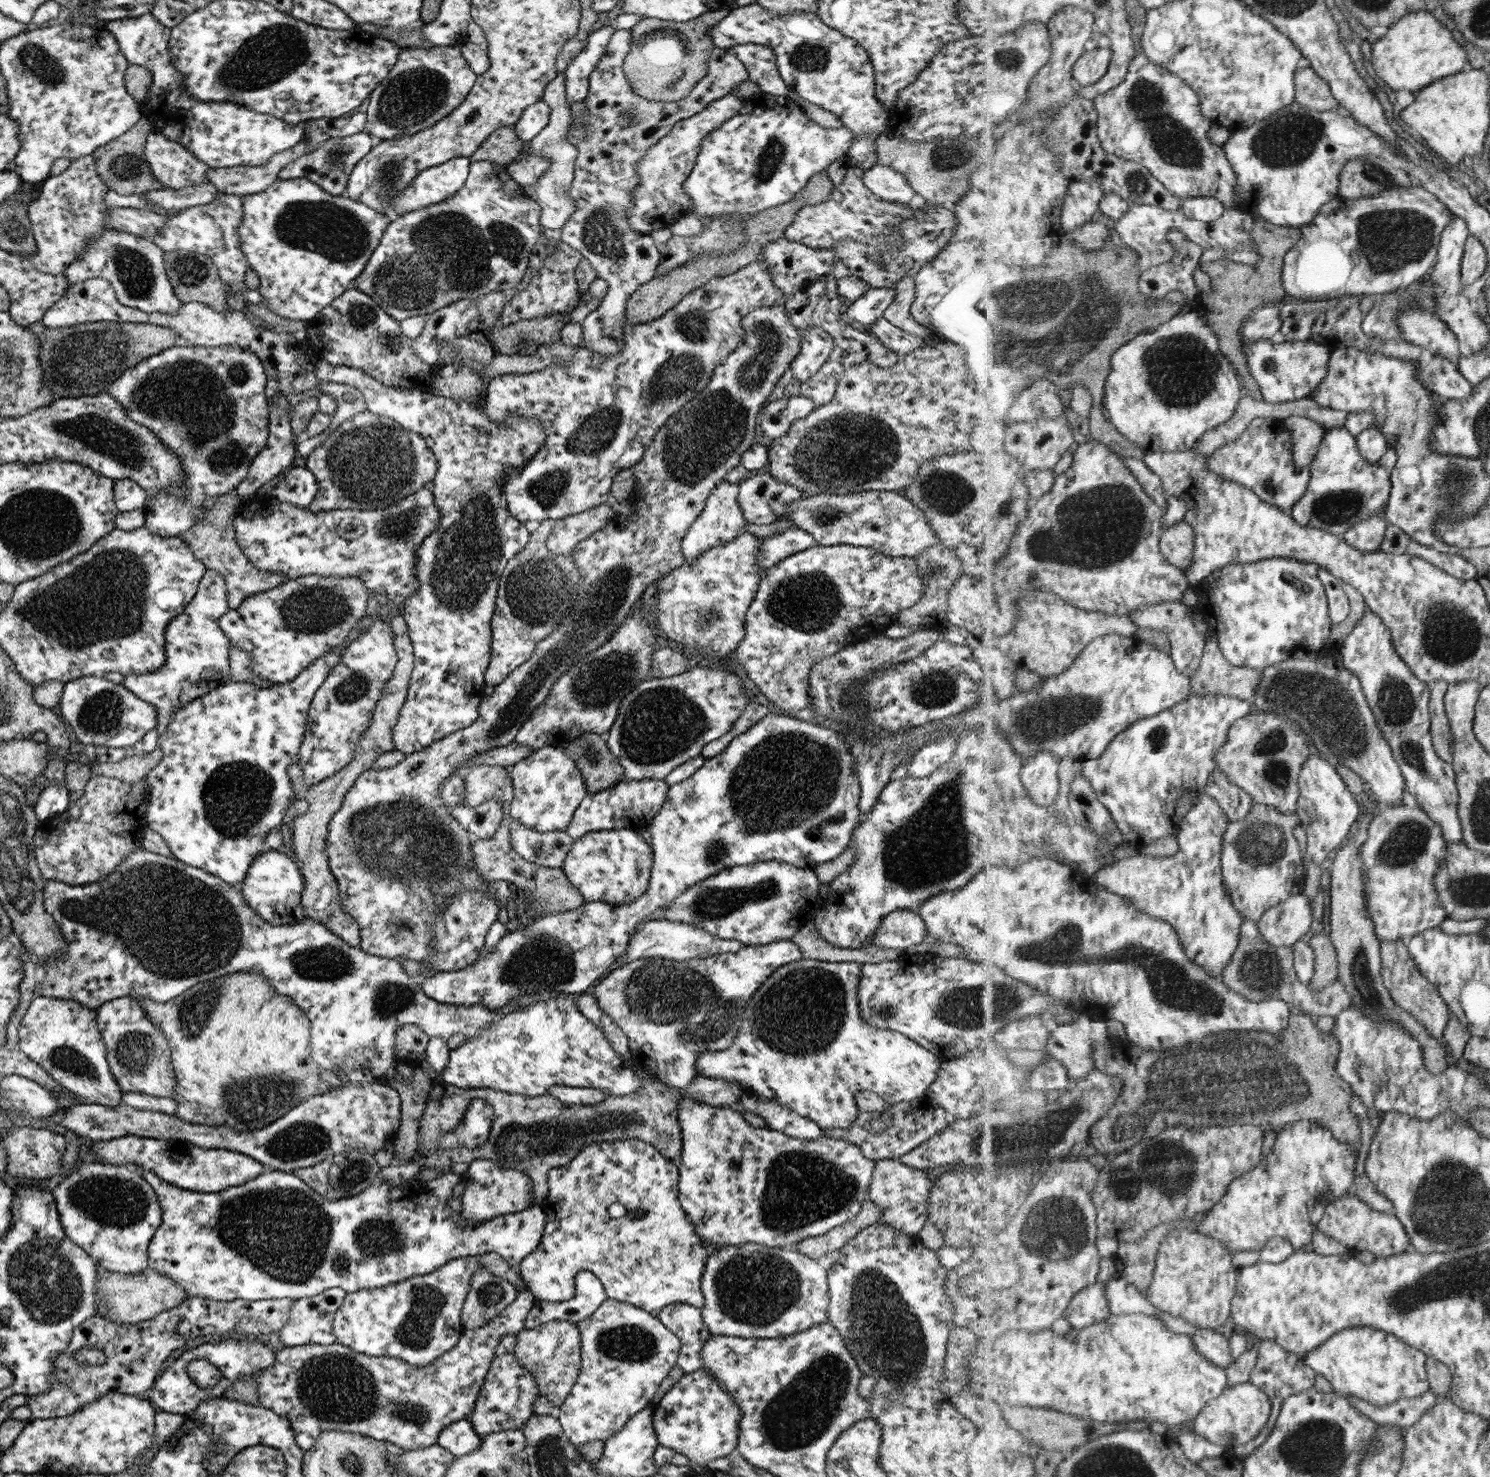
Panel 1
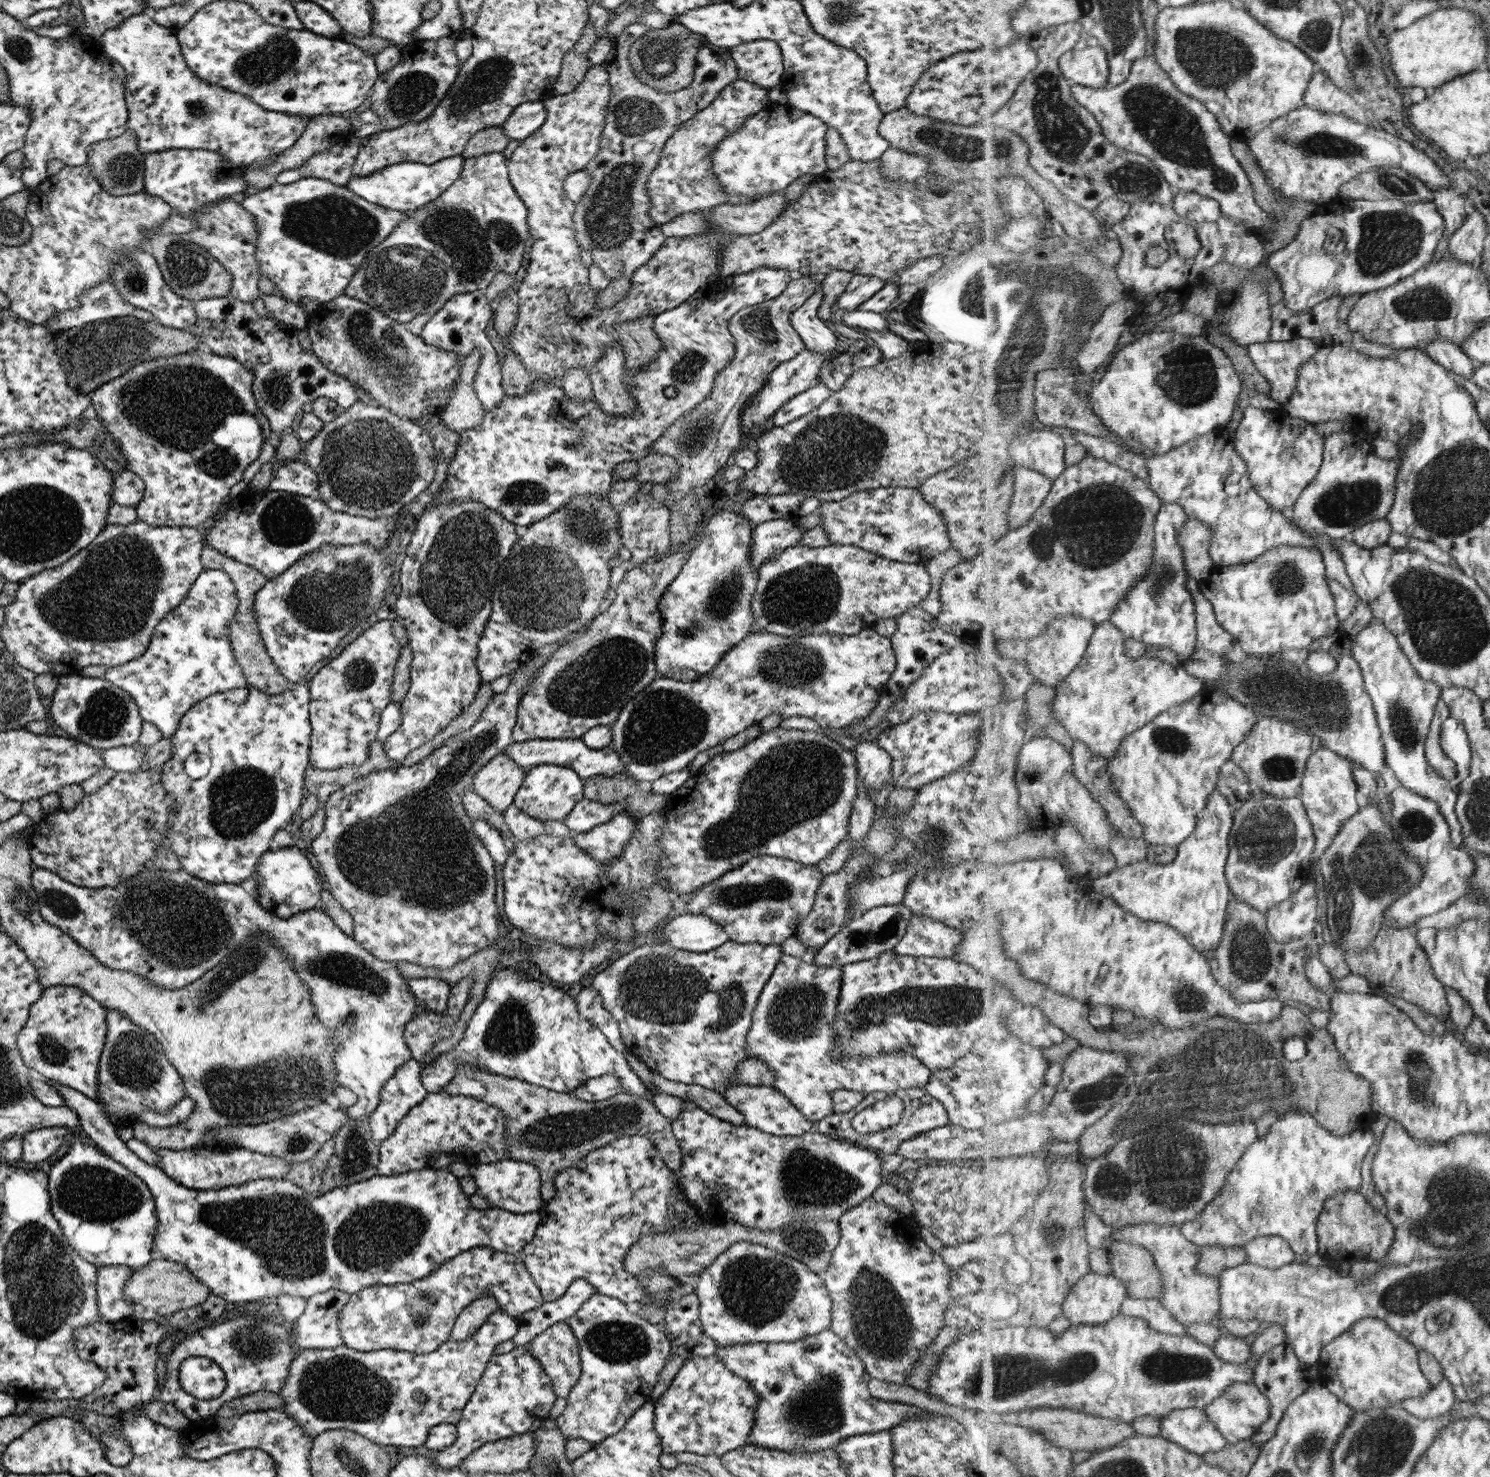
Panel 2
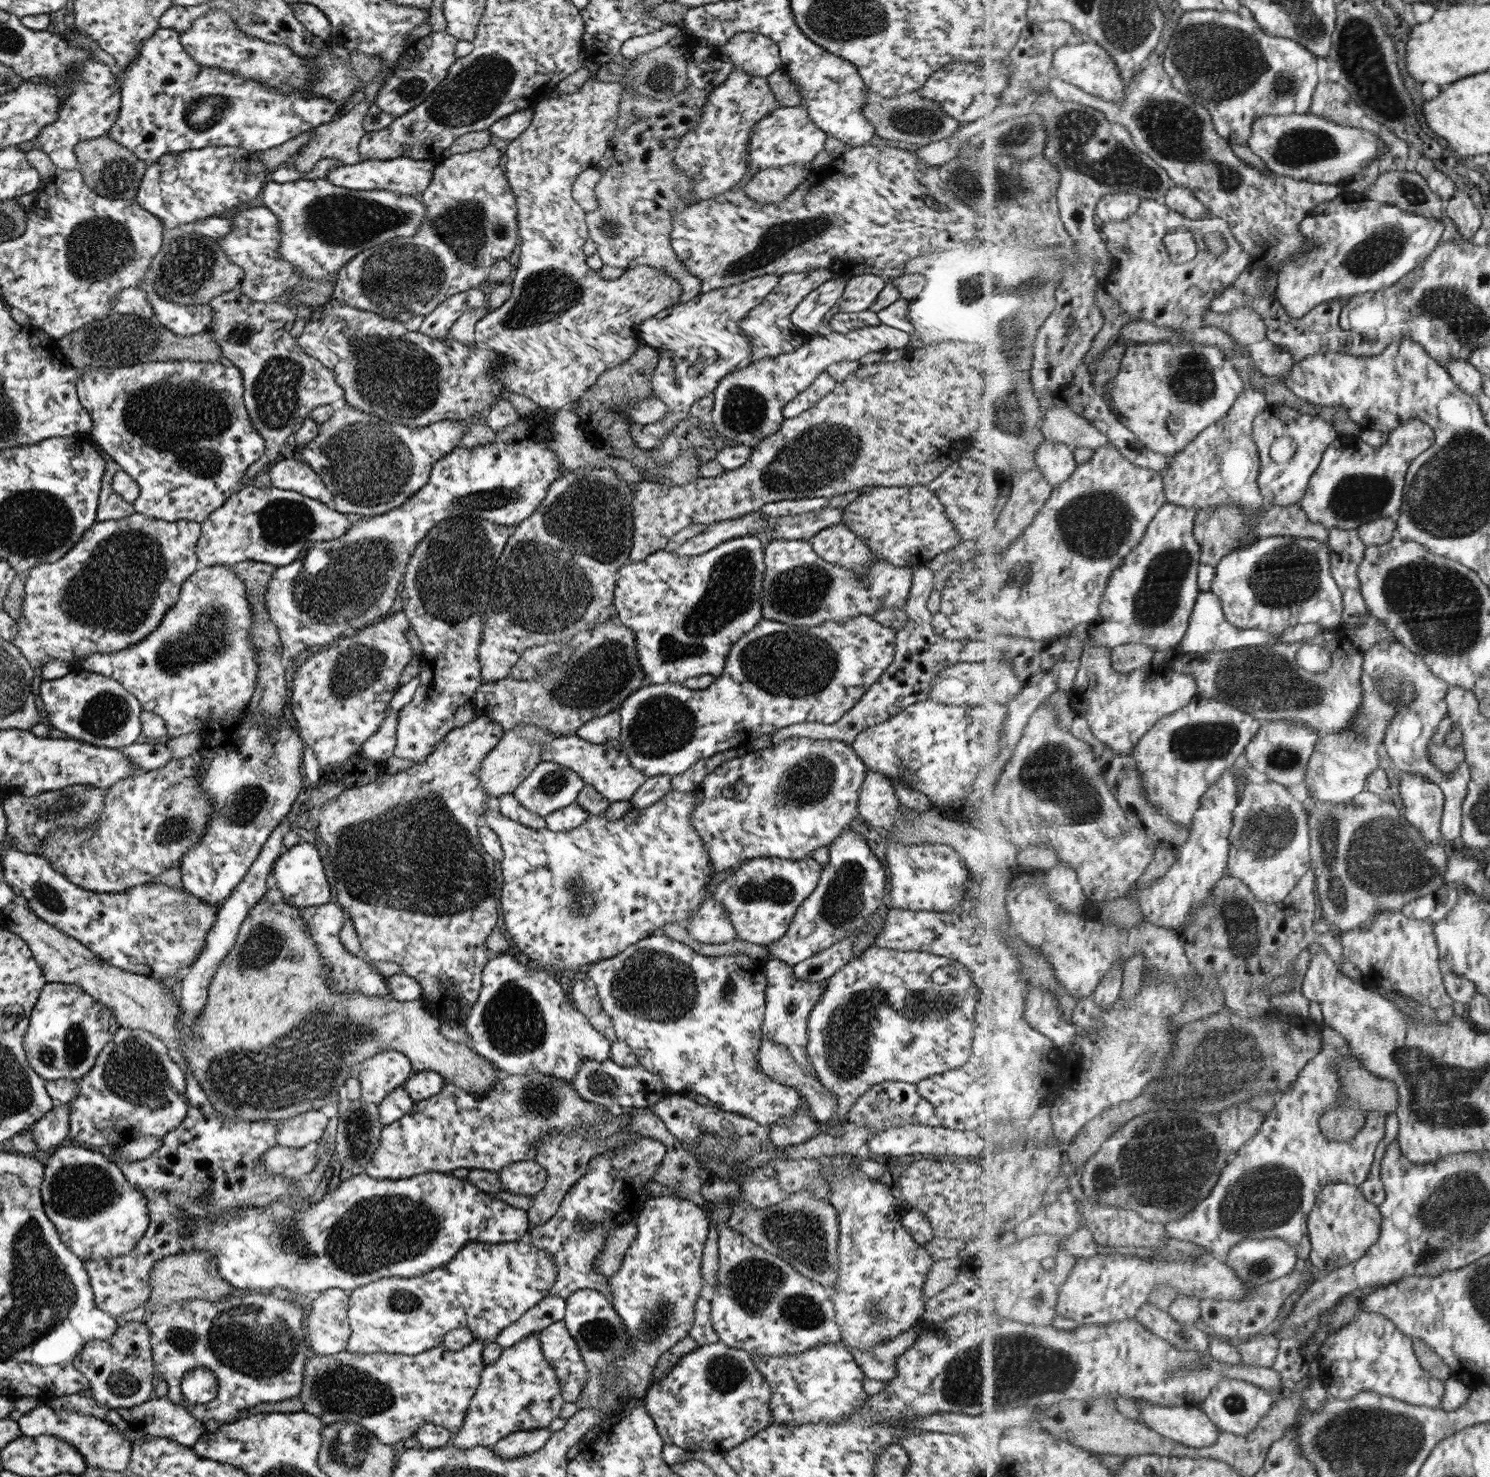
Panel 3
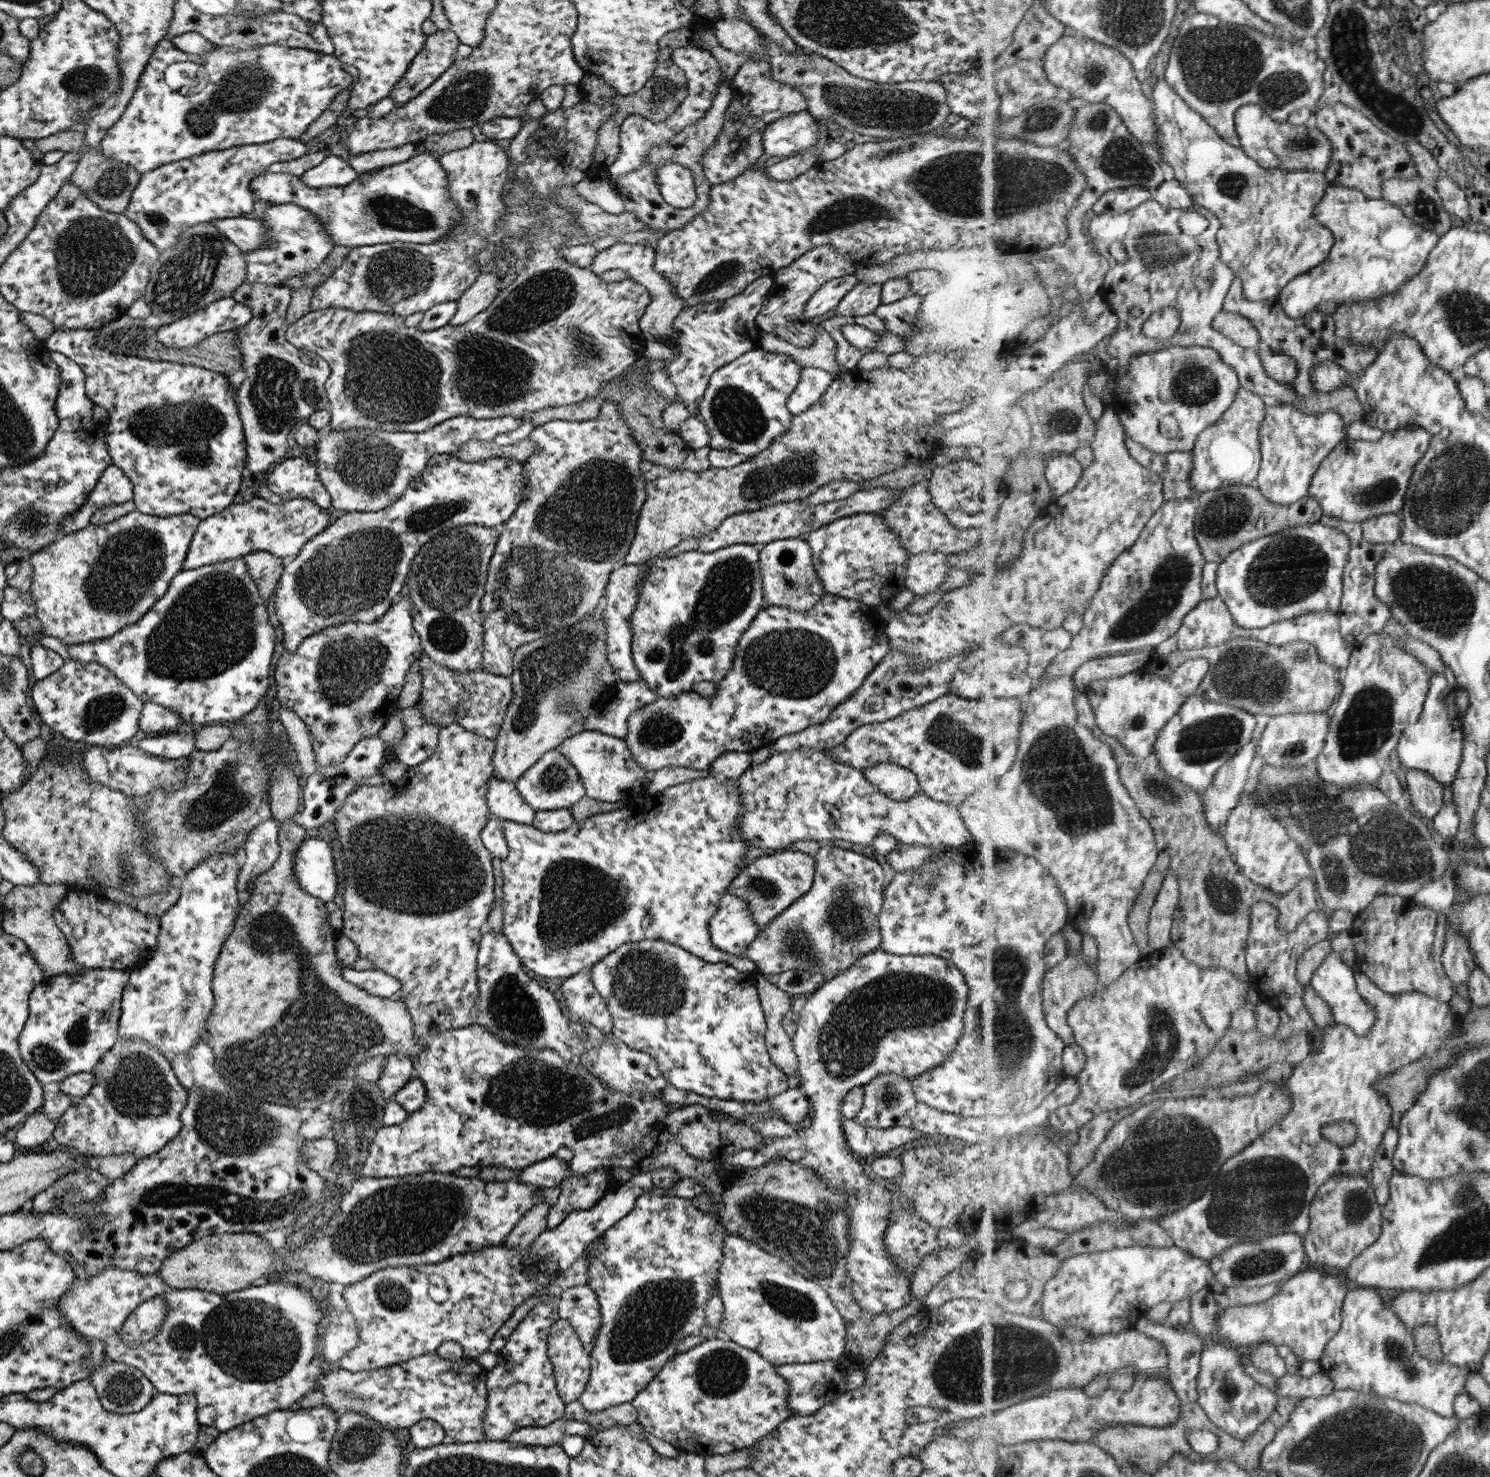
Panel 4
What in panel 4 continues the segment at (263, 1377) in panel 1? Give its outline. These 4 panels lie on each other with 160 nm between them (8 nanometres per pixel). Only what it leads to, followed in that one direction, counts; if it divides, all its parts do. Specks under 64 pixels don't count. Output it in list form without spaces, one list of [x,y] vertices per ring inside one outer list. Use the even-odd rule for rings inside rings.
[[[431,1352],[409,1361],[361,1372],[349,1372],[334,1365],[327,1372],[320,1372],[318,1390],[322,1392],[321,1405],[327,1405],[335,1412],[365,1413],[391,1432],[398,1428],[409,1428],[428,1418],[435,1421],[444,1430],[445,1436],[453,1438],[455,1443],[481,1442],[486,1440],[482,1427],[482,1414],[487,1404],[485,1377],[486,1372],[473,1358],[462,1357],[457,1361],[449,1361],[437,1357],[436,1352]]]

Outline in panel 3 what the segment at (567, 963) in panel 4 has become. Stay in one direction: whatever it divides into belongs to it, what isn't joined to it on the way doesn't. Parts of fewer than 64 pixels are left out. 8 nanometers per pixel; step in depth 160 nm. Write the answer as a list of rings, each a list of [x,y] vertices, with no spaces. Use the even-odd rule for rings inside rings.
[[[669,789],[659,800],[656,800],[651,806],[641,810],[636,807],[630,807],[623,820],[607,821],[601,815],[589,815],[589,818],[583,821],[577,828],[563,832],[551,832],[541,829],[533,830],[522,824],[515,823],[502,816],[497,810],[486,809],[481,813],[481,824],[487,825],[500,840],[502,848],[501,882],[503,885],[499,890],[499,908],[503,912],[503,924],[511,936],[511,942],[515,944],[517,951],[526,958],[531,958],[539,964],[543,964],[547,969],[556,969],[565,974],[571,974],[583,964],[592,964],[596,961],[611,958],[618,952],[621,952],[629,945],[635,944],[639,939],[646,936],[660,933],[660,929],[665,924],[678,924],[683,926],[683,922],[688,922],[692,914],[700,907],[703,901],[704,890],[709,886],[712,871],[708,854],[704,852],[704,846],[699,834],[692,829],[689,821],[691,809],[693,809],[693,800],[695,800],[692,791],[679,792]]]

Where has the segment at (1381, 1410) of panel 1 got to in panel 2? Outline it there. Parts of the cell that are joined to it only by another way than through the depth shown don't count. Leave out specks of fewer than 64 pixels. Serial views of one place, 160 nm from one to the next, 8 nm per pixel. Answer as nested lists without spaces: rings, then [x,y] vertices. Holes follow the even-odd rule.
[[[1449,1379],[1442,1380],[1427,1396],[1404,1400],[1400,1405],[1423,1420],[1447,1414],[1458,1402],[1455,1387]]]

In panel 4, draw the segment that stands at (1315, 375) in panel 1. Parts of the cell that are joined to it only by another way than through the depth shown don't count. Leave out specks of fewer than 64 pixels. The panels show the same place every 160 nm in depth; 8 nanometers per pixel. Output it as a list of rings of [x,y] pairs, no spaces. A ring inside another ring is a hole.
[[[1262,344],[1259,348],[1264,369],[1280,383],[1293,385],[1299,376],[1298,362],[1292,357],[1279,354],[1269,345]]]

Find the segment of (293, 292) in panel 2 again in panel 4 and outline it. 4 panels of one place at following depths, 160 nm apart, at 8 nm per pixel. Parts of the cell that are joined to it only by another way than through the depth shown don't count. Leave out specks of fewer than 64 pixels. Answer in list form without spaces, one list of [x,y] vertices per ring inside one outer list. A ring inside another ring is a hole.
[[[429,152],[412,156],[402,163],[379,167],[372,173],[363,173],[345,186],[309,188],[299,177],[285,173],[272,173],[267,170],[256,174],[250,180],[250,191],[254,200],[263,200],[268,205],[294,204],[315,215],[331,237],[332,246],[373,246],[390,245],[393,242],[423,245],[448,238],[452,230],[460,224],[462,214],[448,195],[448,182],[445,171],[435,155]]]

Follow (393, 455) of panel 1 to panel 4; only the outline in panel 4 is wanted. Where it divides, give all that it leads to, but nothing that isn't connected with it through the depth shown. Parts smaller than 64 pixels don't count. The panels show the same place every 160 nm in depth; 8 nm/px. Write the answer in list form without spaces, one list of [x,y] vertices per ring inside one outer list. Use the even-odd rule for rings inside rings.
[[[456,416],[423,432],[385,432],[377,429],[348,428],[347,430],[331,430],[327,437],[317,440],[314,455],[310,458],[315,465],[317,476],[329,493],[330,506],[345,512],[375,512],[395,502],[405,487],[421,474],[430,456],[435,454],[453,454],[463,448],[468,440],[489,442],[499,433],[511,432],[520,425],[520,419],[512,416],[501,418],[473,419],[466,416]]]

